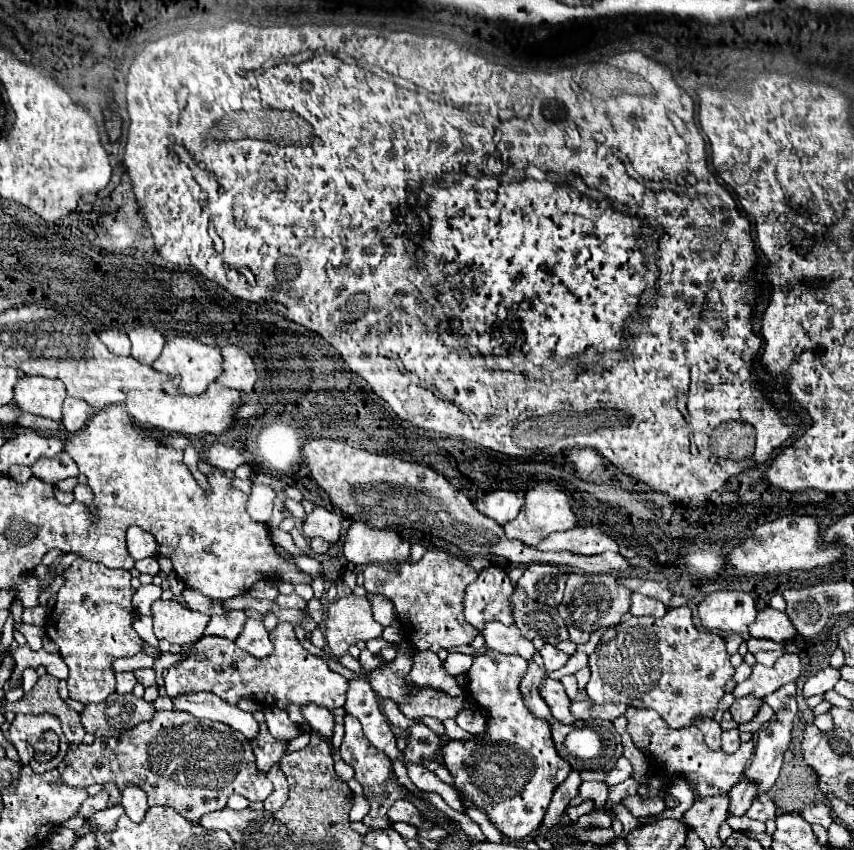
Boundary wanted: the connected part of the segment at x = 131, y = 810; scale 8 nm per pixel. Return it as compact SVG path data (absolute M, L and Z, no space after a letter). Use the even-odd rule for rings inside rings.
M126 786L122 792L122 806L126 808L126 814L134 822L140 822L148 810L146 794L142 790L138 790L138 786Z

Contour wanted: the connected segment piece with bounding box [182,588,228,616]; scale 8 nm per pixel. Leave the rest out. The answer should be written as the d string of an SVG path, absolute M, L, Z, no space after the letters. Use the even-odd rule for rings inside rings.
M186 588L182 596L184 596L184 604L188 608L192 608L192 612L200 612L206 616L226 616L228 614L228 610L222 604L218 604L218 600L212 600L208 596L200 594L198 590Z

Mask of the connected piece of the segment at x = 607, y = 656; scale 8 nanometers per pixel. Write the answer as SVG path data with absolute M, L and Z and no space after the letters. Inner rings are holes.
M688 606L670 608L664 618L636 618L628 616L624 624L608 630L590 656L592 678L586 686L586 694L594 704L622 702L634 708L650 708L660 714L670 728L690 726L696 716L712 718L720 698L724 696L724 684L734 676L730 656L726 652L724 638L720 634L698 630L692 622L692 610Z

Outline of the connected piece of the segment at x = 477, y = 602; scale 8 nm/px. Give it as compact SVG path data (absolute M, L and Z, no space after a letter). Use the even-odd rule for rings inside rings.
M490 566L482 570L476 582L466 588L464 596L466 620L476 628L482 628L482 624L488 620L500 620L502 624L512 626L514 624L510 604L512 590L514 586L510 584L508 574L502 568Z

